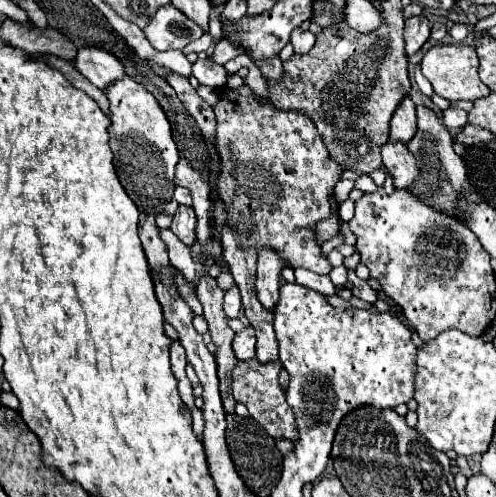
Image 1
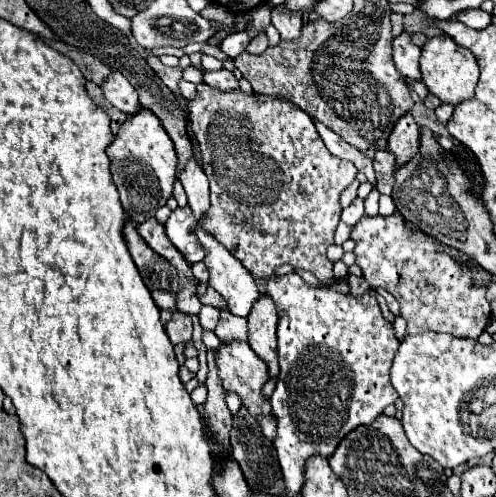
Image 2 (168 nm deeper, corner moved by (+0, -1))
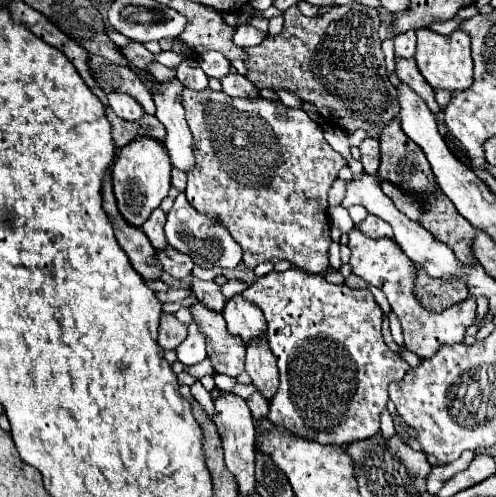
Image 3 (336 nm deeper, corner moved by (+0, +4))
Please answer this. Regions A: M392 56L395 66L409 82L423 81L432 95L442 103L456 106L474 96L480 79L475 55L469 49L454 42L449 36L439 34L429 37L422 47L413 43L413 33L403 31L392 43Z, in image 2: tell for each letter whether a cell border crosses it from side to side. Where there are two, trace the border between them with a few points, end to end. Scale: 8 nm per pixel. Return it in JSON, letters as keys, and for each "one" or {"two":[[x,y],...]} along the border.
{"A":{"two":[[422,47],[419,56],[420,80]]}}

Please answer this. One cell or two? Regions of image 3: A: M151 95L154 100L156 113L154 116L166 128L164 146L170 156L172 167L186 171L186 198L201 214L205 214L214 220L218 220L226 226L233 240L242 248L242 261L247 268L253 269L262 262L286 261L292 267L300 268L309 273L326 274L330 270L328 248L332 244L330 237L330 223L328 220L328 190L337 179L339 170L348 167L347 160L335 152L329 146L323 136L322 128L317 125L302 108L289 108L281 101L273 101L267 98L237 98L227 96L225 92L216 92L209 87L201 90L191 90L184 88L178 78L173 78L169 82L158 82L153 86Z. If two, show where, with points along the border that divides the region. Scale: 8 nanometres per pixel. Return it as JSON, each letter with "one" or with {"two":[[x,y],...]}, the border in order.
{"A":{"two":[[184,88],[181,91],[181,105],[192,138],[193,150],[193,165],[187,172]]}}

